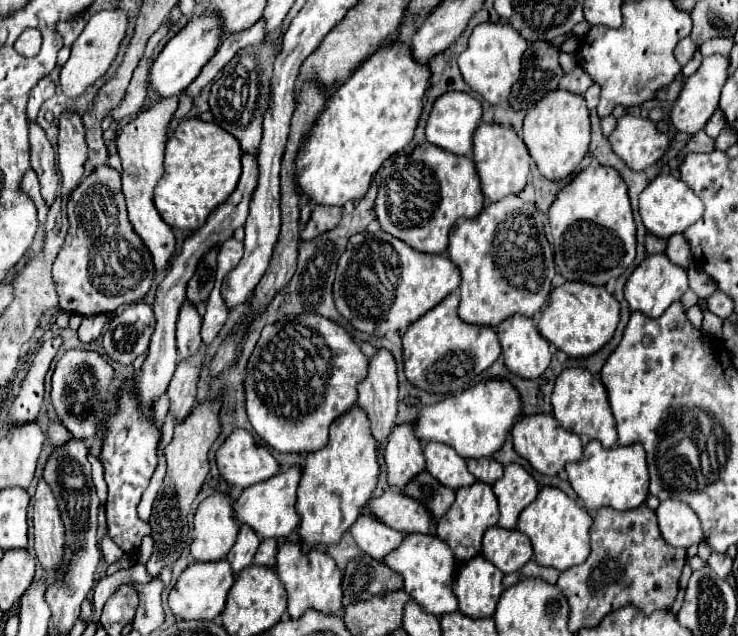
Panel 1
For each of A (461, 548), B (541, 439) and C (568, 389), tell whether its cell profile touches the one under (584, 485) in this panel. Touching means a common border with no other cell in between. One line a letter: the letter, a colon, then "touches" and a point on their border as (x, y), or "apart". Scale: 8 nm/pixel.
A: apart
B: touches (577, 460)
C: touches (602, 443)

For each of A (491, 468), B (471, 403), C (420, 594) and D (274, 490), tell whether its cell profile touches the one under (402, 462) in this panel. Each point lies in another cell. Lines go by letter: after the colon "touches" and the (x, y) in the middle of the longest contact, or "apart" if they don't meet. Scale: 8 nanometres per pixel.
A: apart
B: touches (416, 435)
C: apart
D: apart

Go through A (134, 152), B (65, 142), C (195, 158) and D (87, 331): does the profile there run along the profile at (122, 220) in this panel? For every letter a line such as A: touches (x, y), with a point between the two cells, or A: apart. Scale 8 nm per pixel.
A: touches (132, 225)
B: touches (76, 187)
C: apart
D: touches (95, 314)

